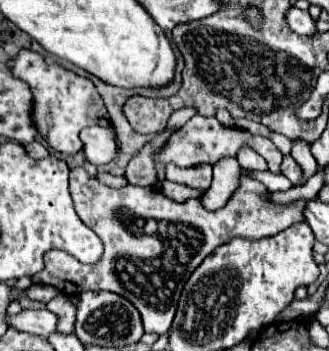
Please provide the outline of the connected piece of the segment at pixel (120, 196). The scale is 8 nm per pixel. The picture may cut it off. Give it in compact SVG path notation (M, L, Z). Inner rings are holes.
M85 169L71 171L69 193L81 221L101 237L105 253L99 263L83 265L77 259L71 259L65 251L47 251L45 267L33 277L33 281L59 289L63 289L63 281L67 281L77 285L79 291L115 291L139 309L145 331L157 335L165 335L169 331L185 281L215 247L233 237L255 241L277 235L293 223L303 221L305 207L305 201L295 201L289 207L273 205L265 199L265 185L253 179L247 169L241 169L239 189L217 211L203 209L201 197L187 199L185 203L171 201L155 187L125 185L121 189L113 189L87 175ZM149 219L157 221L157 231L147 235L143 233L143 227Z

